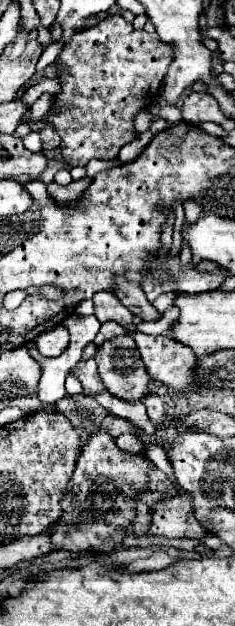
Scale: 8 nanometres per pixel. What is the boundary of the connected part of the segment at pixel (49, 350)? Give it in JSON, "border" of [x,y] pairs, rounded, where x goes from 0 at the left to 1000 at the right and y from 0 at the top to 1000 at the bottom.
{"border":[[[247,519],[221,529],[179,532],[153,542],[153,551],[187,570],[247,570],[289,554],[289,529],[264,519]]]}

